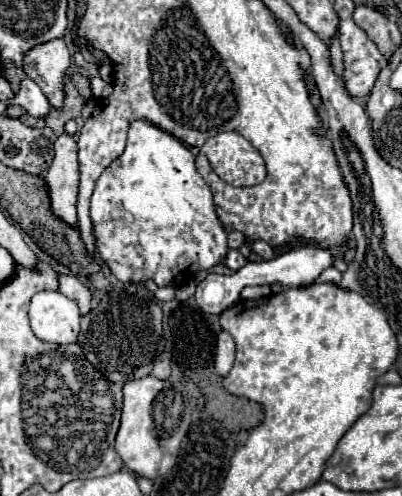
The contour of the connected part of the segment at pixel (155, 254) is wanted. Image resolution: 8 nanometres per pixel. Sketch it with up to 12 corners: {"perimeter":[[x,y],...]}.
{"perimeter":[[148,121],[98,177],[96,251],[178,287],[226,259],[194,155]]}

